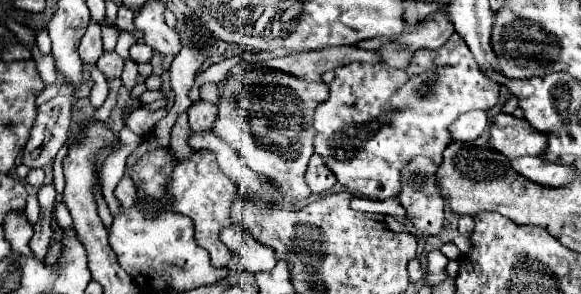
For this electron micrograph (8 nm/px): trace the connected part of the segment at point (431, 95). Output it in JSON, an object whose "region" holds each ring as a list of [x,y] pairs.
{"region":[[[456,33],[440,49],[416,51],[406,69],[380,63],[348,63],[336,69],[336,77],[330,83],[330,99],[316,107],[314,153],[322,155],[326,167],[348,191],[384,201],[400,193],[400,167],[418,155],[442,163],[442,151],[450,143],[448,125],[466,111],[492,109],[498,103],[498,95],[500,87],[490,87],[490,79],[478,71],[474,55],[470,55],[464,39]]]}

